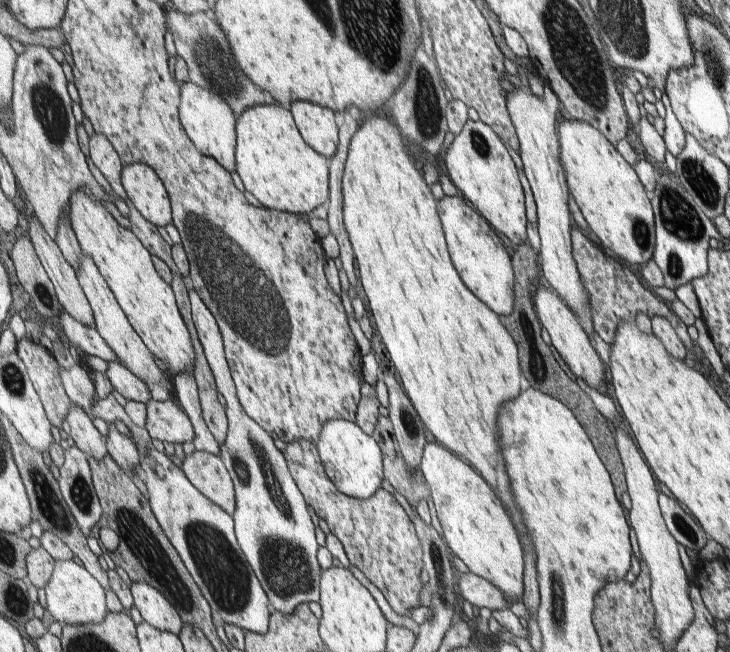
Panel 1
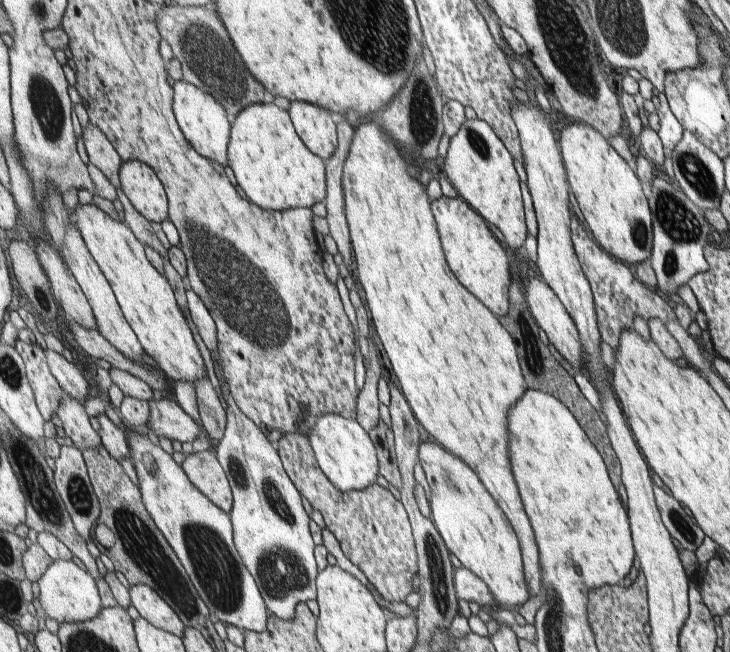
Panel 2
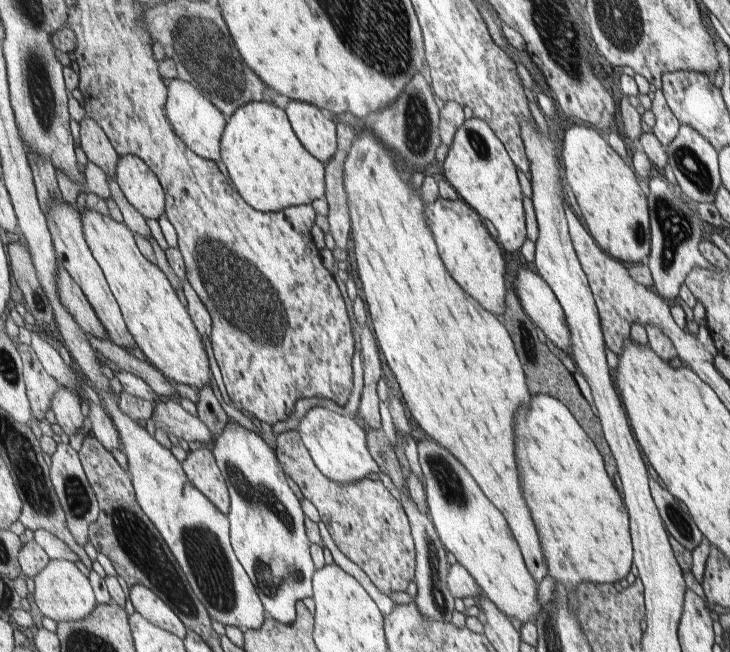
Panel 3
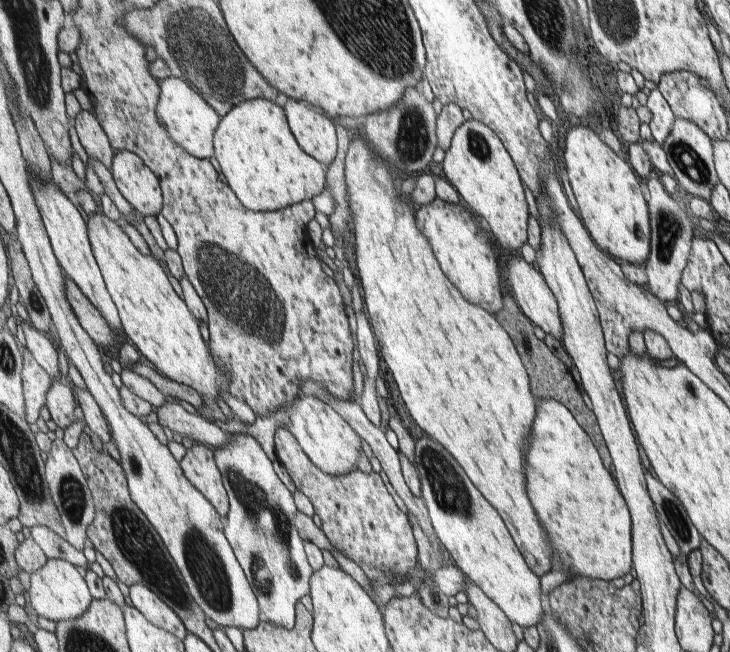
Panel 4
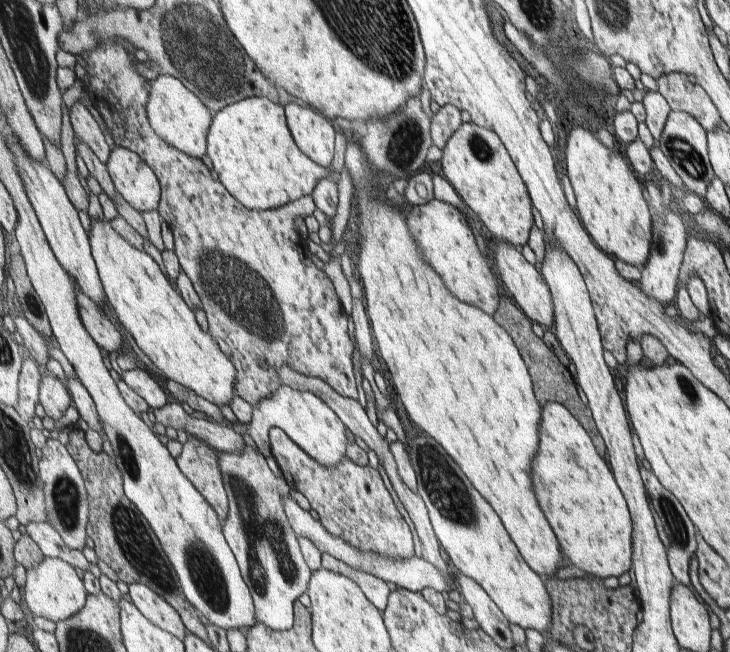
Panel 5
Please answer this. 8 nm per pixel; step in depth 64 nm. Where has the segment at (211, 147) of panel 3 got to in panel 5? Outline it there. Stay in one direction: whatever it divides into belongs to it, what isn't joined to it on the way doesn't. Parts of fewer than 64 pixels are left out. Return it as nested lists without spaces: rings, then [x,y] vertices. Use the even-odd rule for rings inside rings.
[[[159,75],[151,81],[152,93],[146,109],[151,126],[169,144],[192,157],[206,159],[207,136],[211,130],[214,115],[211,109],[180,78],[173,75]]]

